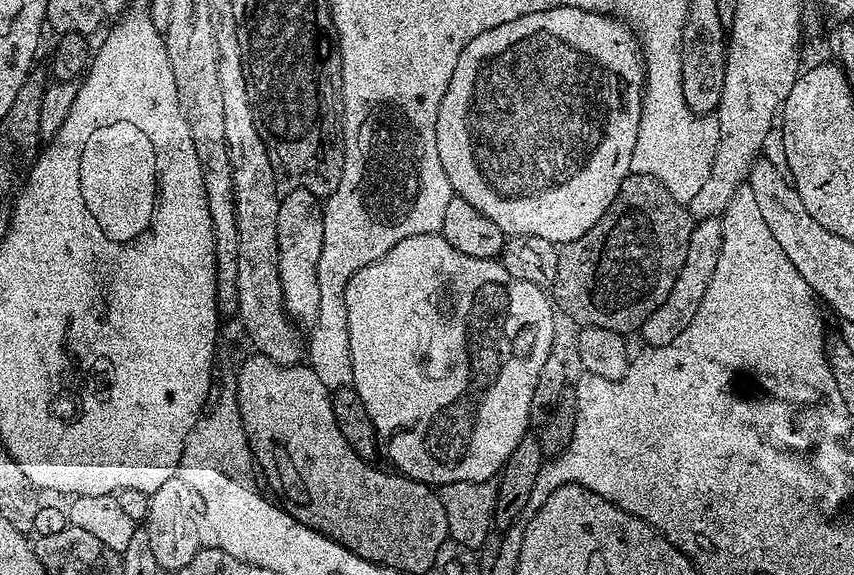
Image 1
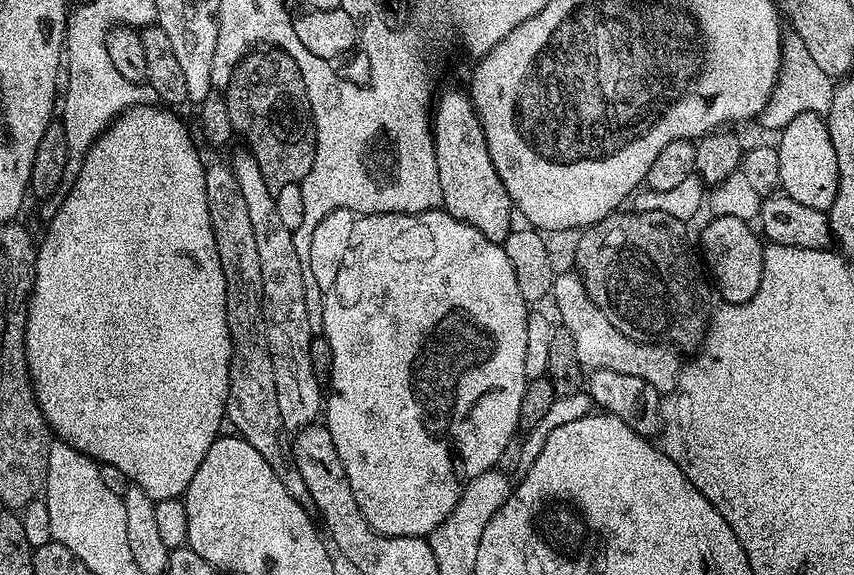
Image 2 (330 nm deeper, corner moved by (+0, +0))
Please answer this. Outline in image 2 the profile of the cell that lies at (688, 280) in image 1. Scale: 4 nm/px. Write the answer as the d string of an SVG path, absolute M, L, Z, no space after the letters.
M561 271L557 275L552 284L550 300L556 303L559 323L570 334L570 338L574 338L574 350L578 350L578 358L585 369L618 370L618 374L631 374L634 378L642 378L642 382L650 382L650 386L662 394L675 390L680 380L681 353L667 344L647 344L622 334L618 326L614 326L614 322L610 322L610 318L598 310L575 271Z

